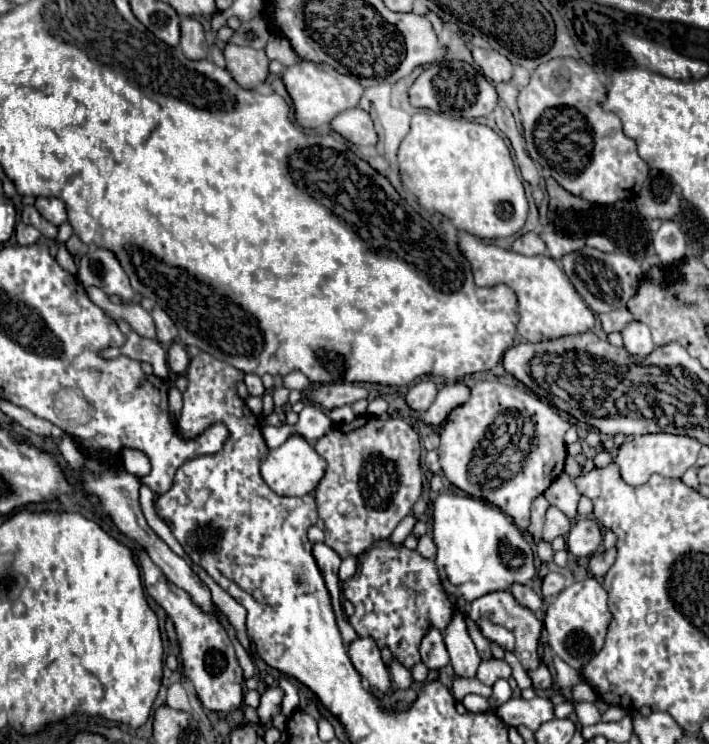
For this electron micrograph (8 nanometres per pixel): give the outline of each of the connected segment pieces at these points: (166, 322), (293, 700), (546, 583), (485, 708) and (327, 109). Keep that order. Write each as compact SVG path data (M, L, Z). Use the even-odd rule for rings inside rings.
M153 307L151 317L153 317L155 327L157 327L157 341L163 345L171 345L177 337L177 327L171 321L171 317L161 307Z
M283 677L283 679L279 681L279 687L285 691L285 699L283 699L283 715L289 717L289 715L297 709L297 705L299 705L297 689L295 689L295 685L293 685L287 677Z
M547 573L543 579L543 597L555 597L563 591L565 577L561 573Z
M465 695L463 705L471 713L493 713L495 711L493 705L485 697L481 697L481 695Z
M299 61L291 67L287 67L281 75L283 85L293 101L293 111L295 111L295 121L303 129L315 129L319 125L329 123L337 113L357 107L359 97L363 93L363 87L357 83L355 77L351 75L341 75L337 73L331 65L325 63L311 63L311 61Z

